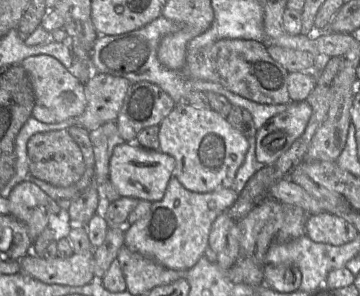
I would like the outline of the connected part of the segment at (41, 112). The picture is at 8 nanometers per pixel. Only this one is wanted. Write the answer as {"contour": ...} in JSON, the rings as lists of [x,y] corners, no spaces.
{"contour":[[[35,55],[24,59],[21,66],[26,70],[35,95],[32,117],[46,124],[60,123],[80,116],[87,105],[85,84],[82,84],[56,58],[49,55]]]}

